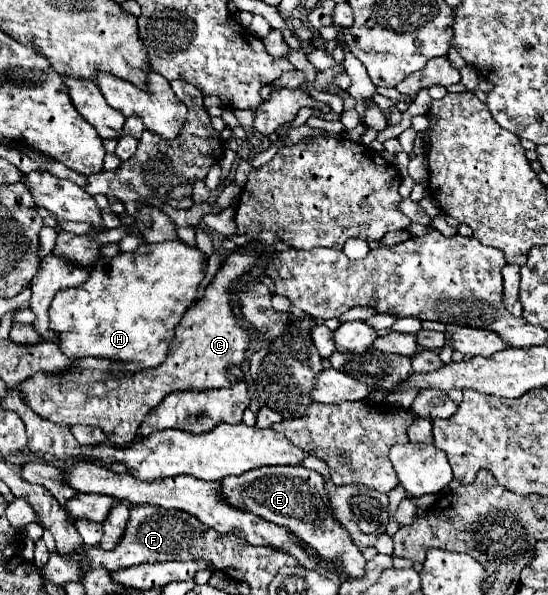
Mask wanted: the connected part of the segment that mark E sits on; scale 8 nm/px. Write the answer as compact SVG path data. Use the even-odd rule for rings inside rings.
M260 467L240 477L224 477L224 481L220 481L220 497L224 497L224 501L234 509L244 509L264 517L264 521L288 527L296 537L312 545L320 557L336 561L336 565L344 569L346 577L364 577L366 559L352 543L350 535L334 521L330 507L326 505L328 493L320 473L306 467Z

